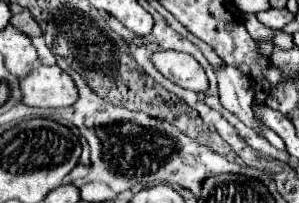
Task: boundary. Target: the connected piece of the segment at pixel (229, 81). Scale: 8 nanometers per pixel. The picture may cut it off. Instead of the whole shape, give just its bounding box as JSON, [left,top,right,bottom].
[216,66,260,134]

